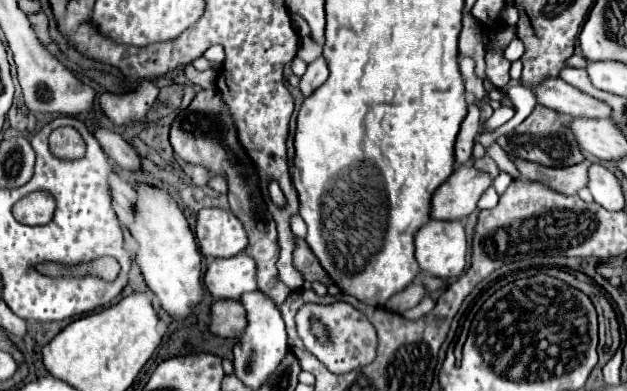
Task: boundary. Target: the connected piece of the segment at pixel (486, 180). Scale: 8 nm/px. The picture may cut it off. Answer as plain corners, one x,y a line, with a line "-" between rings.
460,165
432,195
432,217
442,221
466,219
490,185
492,177
488,173
474,165

